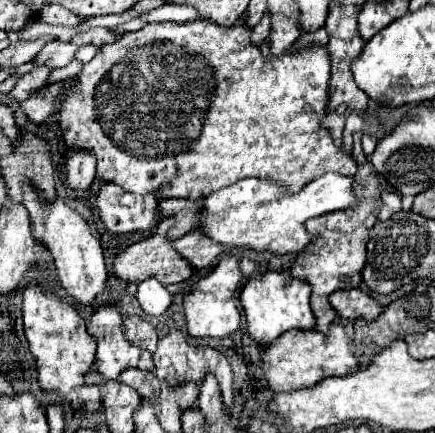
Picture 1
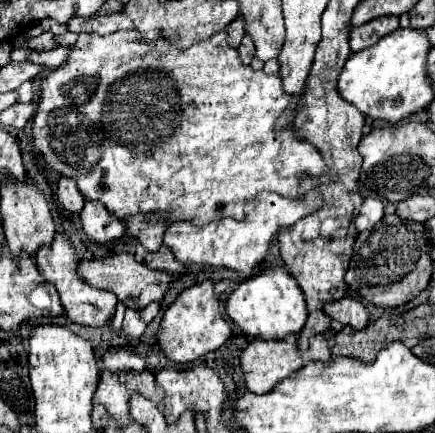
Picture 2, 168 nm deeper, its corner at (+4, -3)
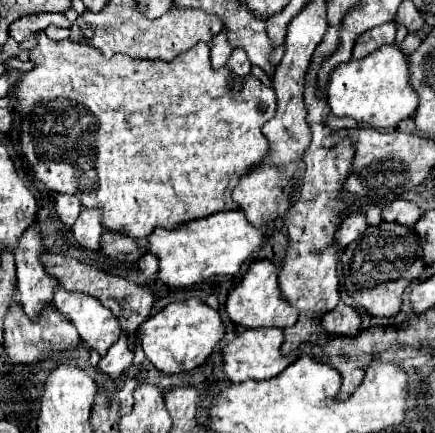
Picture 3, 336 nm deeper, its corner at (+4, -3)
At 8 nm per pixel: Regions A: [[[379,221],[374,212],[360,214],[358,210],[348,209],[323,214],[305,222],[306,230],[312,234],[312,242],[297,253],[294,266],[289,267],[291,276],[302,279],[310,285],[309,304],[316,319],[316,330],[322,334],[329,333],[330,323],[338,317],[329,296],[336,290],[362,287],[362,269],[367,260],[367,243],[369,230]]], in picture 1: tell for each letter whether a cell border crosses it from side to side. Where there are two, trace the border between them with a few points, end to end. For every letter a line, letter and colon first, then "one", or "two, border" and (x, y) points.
A: one

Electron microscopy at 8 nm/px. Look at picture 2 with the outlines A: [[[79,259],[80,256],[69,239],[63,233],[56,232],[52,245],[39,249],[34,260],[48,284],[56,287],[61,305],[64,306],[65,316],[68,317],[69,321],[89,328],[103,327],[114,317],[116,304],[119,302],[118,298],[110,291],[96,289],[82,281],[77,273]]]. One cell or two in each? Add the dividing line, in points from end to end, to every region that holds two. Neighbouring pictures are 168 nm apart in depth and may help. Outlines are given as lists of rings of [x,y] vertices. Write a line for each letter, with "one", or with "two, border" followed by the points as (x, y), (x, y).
A: one

